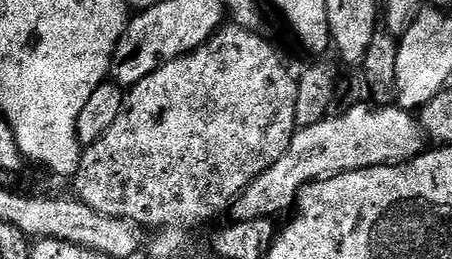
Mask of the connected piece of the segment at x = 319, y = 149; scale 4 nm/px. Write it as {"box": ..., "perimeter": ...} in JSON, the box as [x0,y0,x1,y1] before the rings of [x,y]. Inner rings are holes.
{"box":[228,104,428,222],"perimeter":[[[358,104],[339,116],[331,114],[307,128],[298,128],[281,158],[234,199],[228,209],[229,219],[256,222],[256,218],[278,218],[281,212],[291,211],[299,190],[317,180],[385,164],[404,164],[422,155],[428,137],[413,111],[397,106],[366,104]]]}

